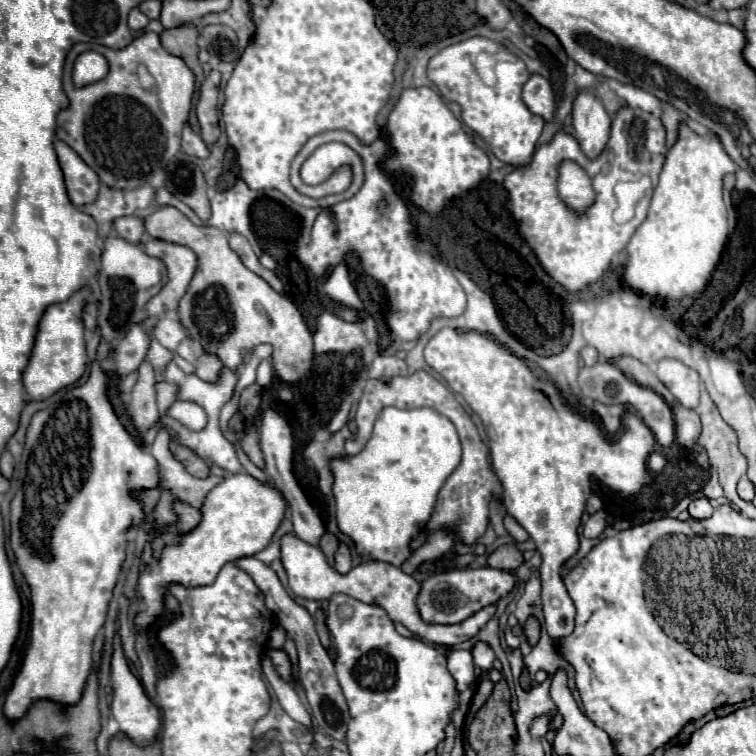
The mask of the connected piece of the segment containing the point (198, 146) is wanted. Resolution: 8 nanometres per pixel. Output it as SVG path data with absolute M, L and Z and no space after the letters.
M188 124L184 126L184 132L182 132L182 150L188 156L196 156L196 158L208 158L210 156L210 150L204 144L204 140L198 134L194 134Z

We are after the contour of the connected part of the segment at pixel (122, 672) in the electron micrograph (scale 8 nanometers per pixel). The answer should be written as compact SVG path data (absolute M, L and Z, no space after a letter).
M116 622L116 636L114 636L114 652L112 652L112 662L110 662L110 684L112 684L112 690L114 690L114 696L112 696L112 704L110 704L110 710L120 726L120 730L124 734L128 734L128 738L132 742L136 742L138 746L146 746L150 744L156 734L158 734L158 728L160 728L160 710L156 708L156 704L146 696L140 680L134 676L134 672L130 670L128 666L128 660L122 652L122 646L120 646L120 634L118 634L118 622Z

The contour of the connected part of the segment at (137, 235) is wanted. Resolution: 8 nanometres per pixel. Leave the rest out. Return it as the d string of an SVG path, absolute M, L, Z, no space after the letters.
M124 216L124 218L116 218L114 220L114 230L120 238L128 240L128 242L140 242L146 232L144 232L144 224L140 218L134 216Z

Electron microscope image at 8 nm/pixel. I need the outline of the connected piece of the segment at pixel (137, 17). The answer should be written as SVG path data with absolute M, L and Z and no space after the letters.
M134 8L134 10L130 12L130 16L128 16L128 26L130 26L132 30L142 30L146 24L148 24L148 18L146 18L138 8Z

